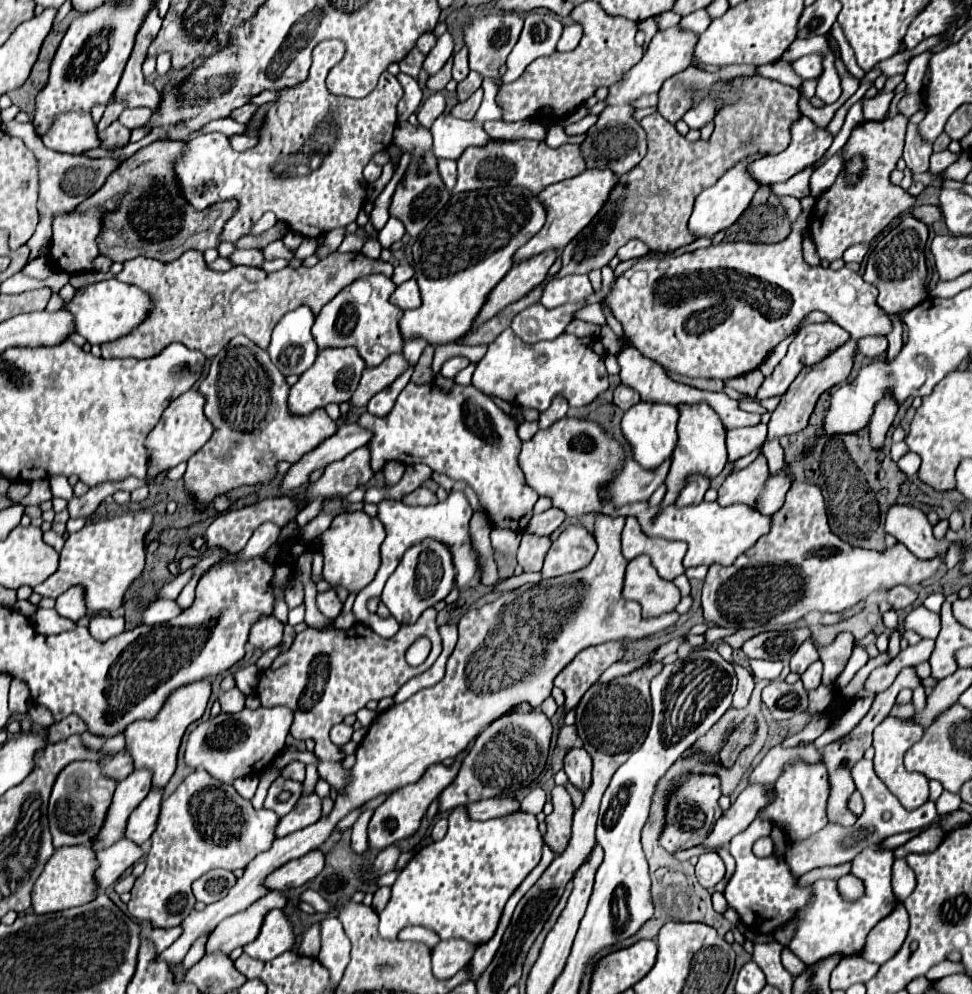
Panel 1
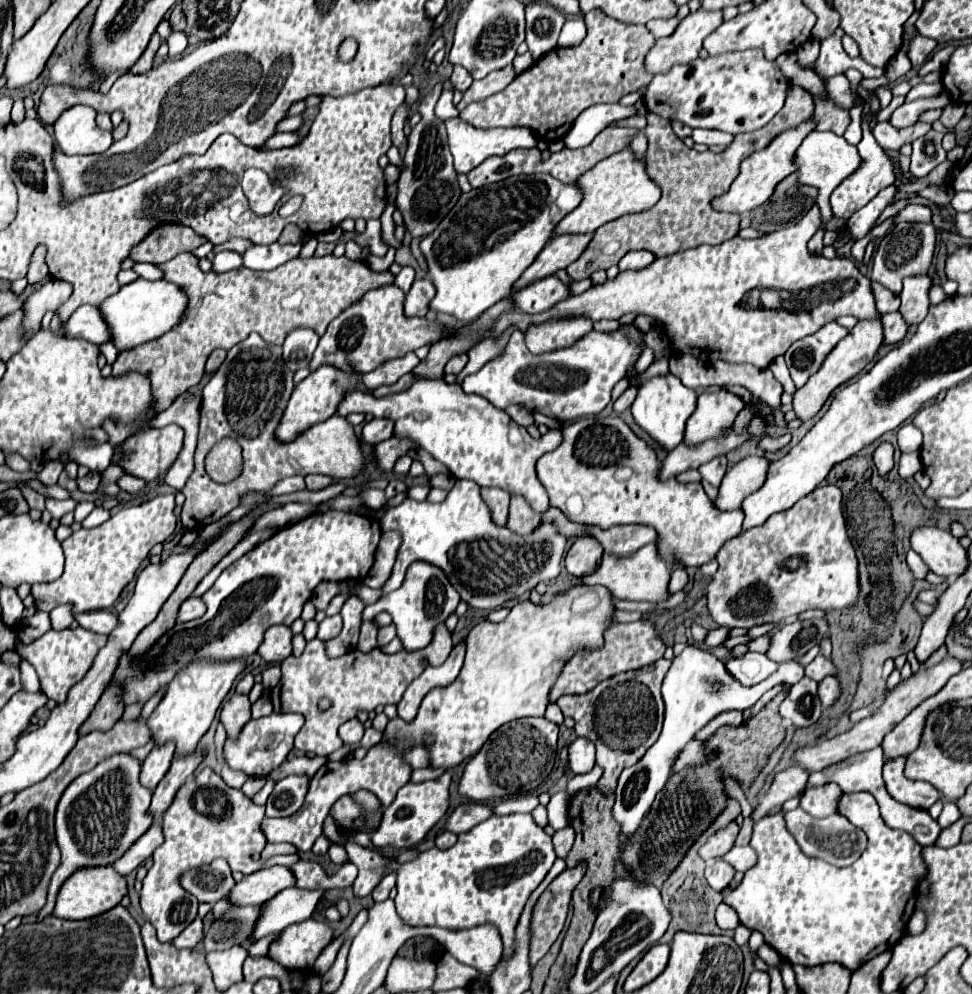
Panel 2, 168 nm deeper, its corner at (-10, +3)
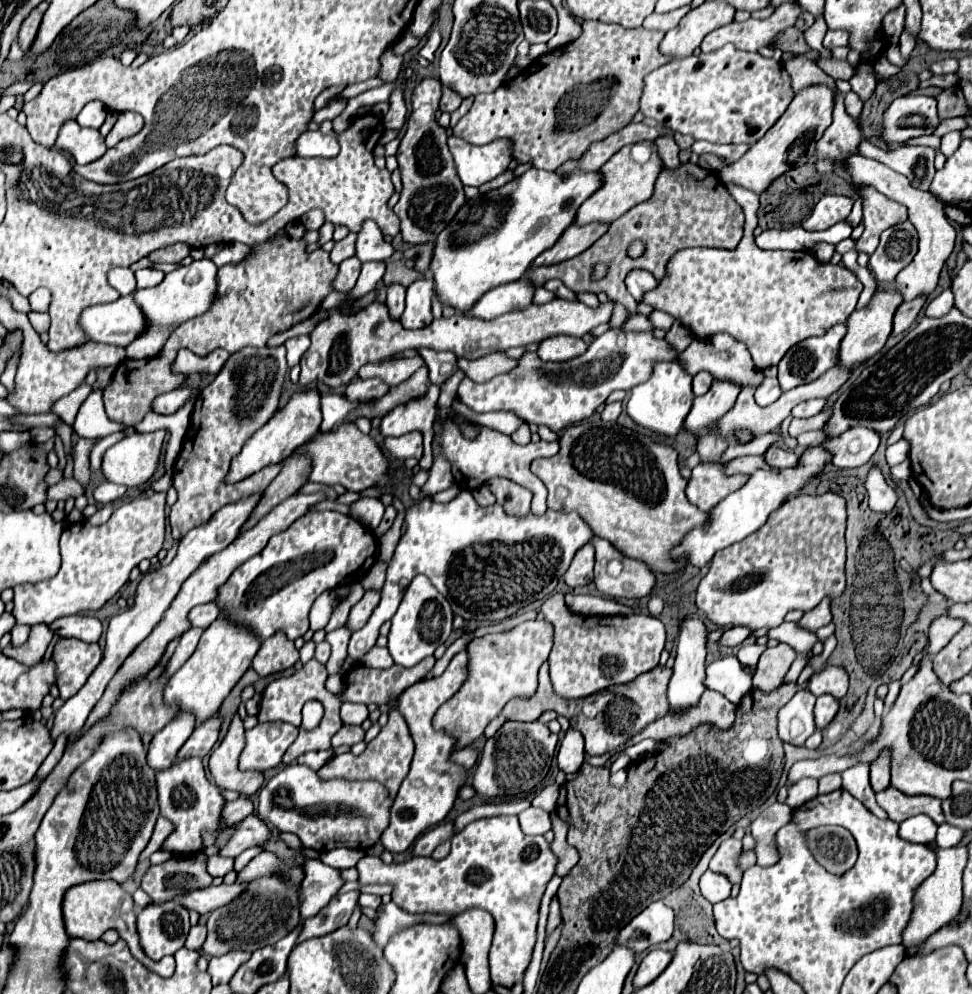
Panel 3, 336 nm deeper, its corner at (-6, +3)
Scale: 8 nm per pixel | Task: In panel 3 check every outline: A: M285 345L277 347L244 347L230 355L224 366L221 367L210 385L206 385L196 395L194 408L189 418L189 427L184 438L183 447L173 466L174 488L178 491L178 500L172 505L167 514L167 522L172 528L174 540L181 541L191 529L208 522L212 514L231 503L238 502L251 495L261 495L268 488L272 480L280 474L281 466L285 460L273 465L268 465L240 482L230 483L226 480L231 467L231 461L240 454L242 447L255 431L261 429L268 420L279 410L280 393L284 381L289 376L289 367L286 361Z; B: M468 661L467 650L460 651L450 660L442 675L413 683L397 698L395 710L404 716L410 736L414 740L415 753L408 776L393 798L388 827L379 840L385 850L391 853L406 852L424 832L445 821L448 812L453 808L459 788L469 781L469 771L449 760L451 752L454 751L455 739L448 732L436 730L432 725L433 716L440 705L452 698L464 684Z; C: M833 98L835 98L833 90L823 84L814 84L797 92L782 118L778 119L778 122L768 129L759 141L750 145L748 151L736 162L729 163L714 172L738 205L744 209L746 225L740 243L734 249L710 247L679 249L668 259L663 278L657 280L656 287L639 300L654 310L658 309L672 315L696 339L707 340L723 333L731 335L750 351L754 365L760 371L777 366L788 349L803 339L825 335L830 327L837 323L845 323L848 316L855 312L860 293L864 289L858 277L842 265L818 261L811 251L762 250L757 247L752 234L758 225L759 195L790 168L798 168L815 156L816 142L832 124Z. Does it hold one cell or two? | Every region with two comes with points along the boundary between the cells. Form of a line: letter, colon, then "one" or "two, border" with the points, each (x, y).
A: one
B: one
C: two, border (725, 184), (736, 184), (758, 195)

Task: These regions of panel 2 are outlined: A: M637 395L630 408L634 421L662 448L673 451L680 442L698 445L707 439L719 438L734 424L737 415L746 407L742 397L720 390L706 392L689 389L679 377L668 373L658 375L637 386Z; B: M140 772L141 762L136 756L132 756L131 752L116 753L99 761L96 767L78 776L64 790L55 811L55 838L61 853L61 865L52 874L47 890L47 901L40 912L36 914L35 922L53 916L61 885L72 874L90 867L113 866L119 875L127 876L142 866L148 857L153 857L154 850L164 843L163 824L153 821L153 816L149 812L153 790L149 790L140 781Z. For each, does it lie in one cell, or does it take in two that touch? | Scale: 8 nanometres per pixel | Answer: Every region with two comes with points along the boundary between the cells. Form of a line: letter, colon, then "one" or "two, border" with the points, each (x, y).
A: two, border (699, 393), (695, 409), (685, 420), (683, 441)
B: two, border (155, 822), (132, 844), (113, 865)

